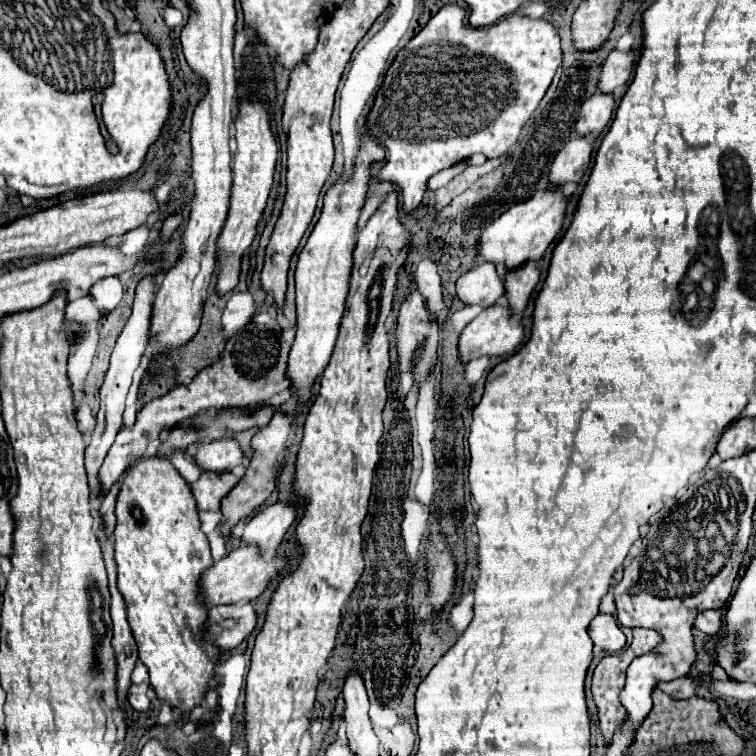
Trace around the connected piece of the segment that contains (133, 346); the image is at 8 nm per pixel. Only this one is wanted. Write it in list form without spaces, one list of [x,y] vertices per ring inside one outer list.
[[[148,276],[144,278],[138,288],[136,288],[136,300],[134,300],[134,308],[132,308],[132,316],[130,320],[126,322],[118,342],[116,342],[116,348],[112,352],[112,358],[110,358],[110,370],[106,372],[106,378],[104,378],[104,384],[100,388],[100,410],[98,410],[98,418],[96,418],[96,428],[92,432],[92,440],[86,448],[86,474],[88,474],[88,486],[92,490],[92,494],[98,498],[102,496],[102,486],[100,486],[100,478],[98,478],[98,470],[120,430],[120,424],[122,424],[122,412],[124,412],[124,402],[126,402],[126,396],[128,396],[128,390],[130,390],[130,384],[132,384],[132,378],[134,378],[134,372],[138,370],[140,366],[140,360],[144,356],[144,348],[148,344],[148,326],[150,326],[150,316],[152,316],[152,298],[154,298],[154,290],[156,290],[156,278],[154,276]]]

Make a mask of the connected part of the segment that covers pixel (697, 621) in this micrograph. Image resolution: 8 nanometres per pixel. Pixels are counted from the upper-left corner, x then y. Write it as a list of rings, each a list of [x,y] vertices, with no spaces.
[[[704,610],[694,618],[694,628],[710,636],[716,636],[720,632],[720,626],[722,626],[722,612],[716,610]]]

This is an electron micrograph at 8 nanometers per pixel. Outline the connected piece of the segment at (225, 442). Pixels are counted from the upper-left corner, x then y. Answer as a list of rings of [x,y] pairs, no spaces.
[[[222,438],[210,444],[200,444],[194,456],[200,468],[216,470],[216,472],[230,472],[244,460],[244,452],[240,444],[232,438]]]

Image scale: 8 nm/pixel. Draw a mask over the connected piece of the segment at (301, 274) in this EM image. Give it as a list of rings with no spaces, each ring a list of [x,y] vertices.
[[[370,134],[362,136],[358,156],[350,174],[342,174],[324,196],[324,208],[318,224],[314,226],[304,250],[298,256],[296,266],[296,308],[298,308],[298,332],[288,356],[288,376],[296,394],[304,394],[312,388],[314,380],[324,372],[334,342],[338,338],[340,318],[350,288],[352,252],[356,246],[356,226],[366,202],[368,184],[372,180],[370,168],[384,160],[384,146],[380,146]]]

